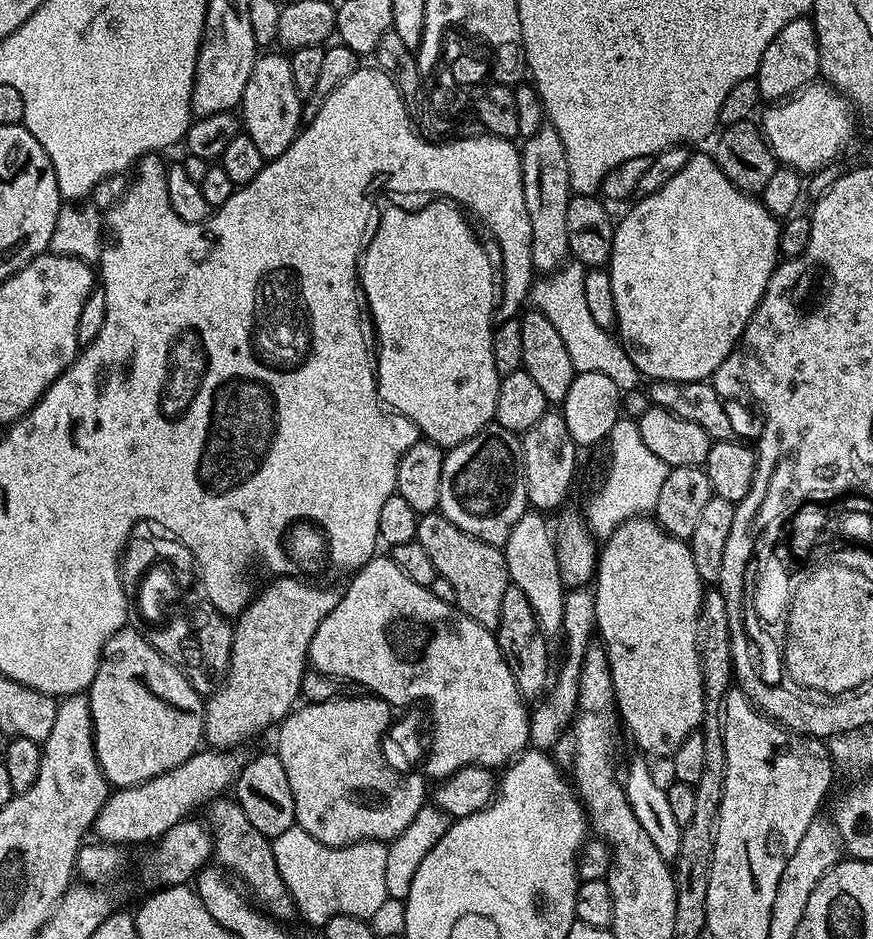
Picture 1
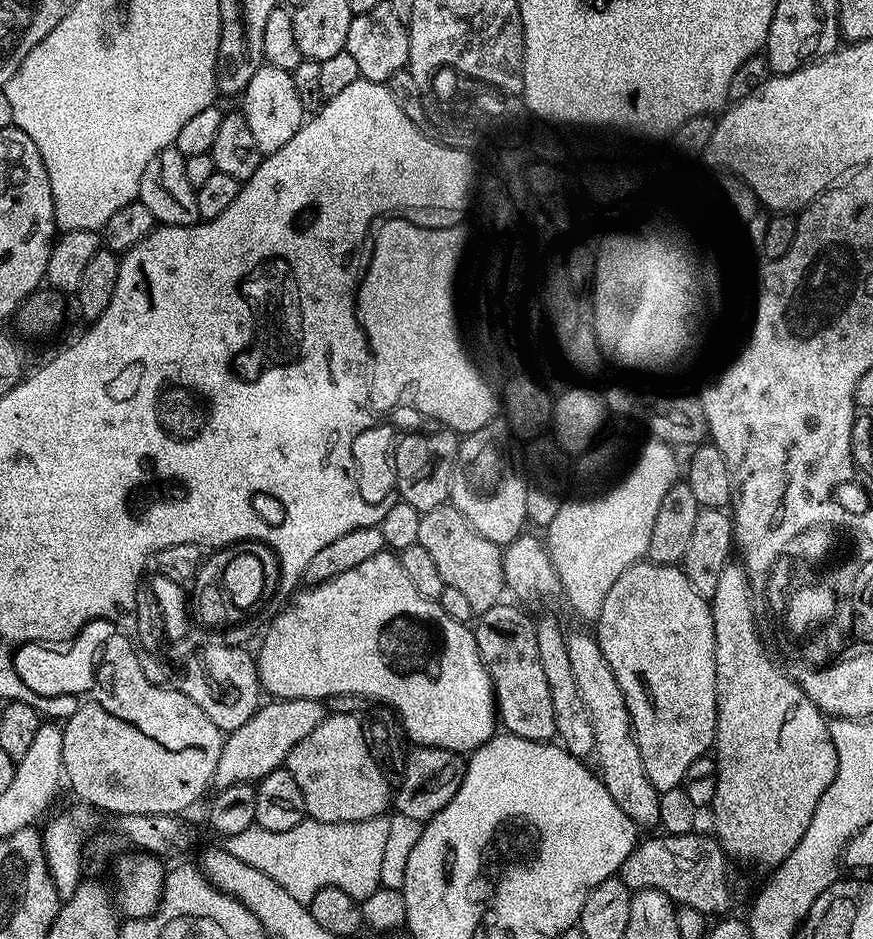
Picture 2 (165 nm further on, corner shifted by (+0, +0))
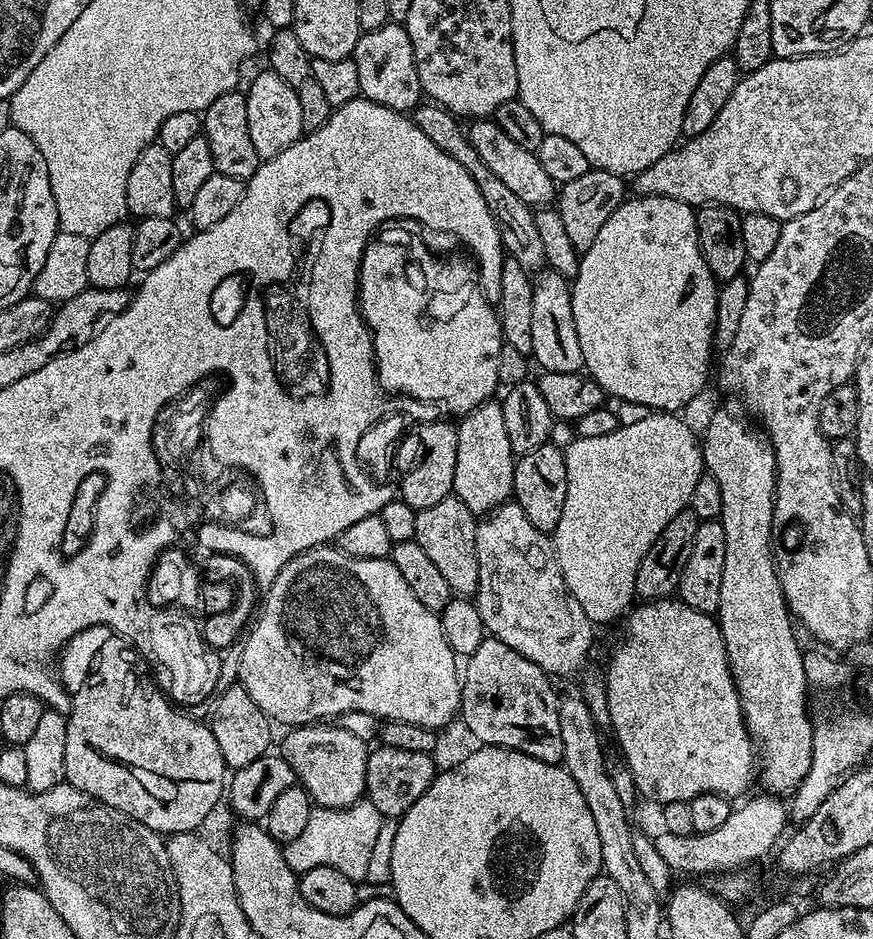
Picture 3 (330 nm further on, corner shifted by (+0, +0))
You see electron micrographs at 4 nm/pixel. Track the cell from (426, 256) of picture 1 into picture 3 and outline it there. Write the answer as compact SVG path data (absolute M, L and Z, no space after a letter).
M384 226L364 247L360 263L358 303L360 314L372 334L376 353L376 378L385 393L401 392L412 400L441 404L456 418L489 403L501 387L498 378L502 345L496 309L482 294L473 265L464 260L439 260L418 237L404 226Z

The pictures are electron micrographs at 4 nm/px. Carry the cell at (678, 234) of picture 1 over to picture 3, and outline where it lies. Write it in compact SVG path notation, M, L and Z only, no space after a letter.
M639 194L625 199L623 204L610 214L610 219L598 230L590 250L582 253L578 274L571 281L572 305L574 306L574 327L578 330L578 343L582 345L582 358L587 375L593 376L609 396L617 396L628 404L641 404L644 410L655 410L665 414L676 414L684 408L704 388L708 380L708 363L714 360L712 346L712 331L714 330L714 310L716 309L716 294L718 282L710 274L710 266L706 266L704 255L700 252L698 230L696 229L696 214L693 205L678 202L669 196L642 196Z

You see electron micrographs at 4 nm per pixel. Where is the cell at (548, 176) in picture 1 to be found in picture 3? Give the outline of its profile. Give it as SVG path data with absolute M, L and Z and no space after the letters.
M544 270L532 281L534 290L530 317L531 359L537 360L545 372L570 374L584 368L582 345L578 343L578 330L574 327L574 306L569 281L562 274Z

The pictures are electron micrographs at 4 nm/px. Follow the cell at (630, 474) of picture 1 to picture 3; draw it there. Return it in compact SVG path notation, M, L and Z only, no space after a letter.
M653 411L651 414L644 414L641 420L636 420L633 424L628 422L621 423L619 428L615 428L610 434L601 434L598 438L576 438L567 448L564 449L566 458L566 502L562 506L562 518L558 518L556 531L551 533L552 547L556 549L556 561L562 570L562 578L578 598L578 606L586 610L586 618L590 618L593 625L608 624L611 620L619 621L633 607L634 597L636 596L636 579L638 578L638 566L642 566L642 558L646 558L646 550L666 530L670 523L670 518L678 514L683 508L688 507L690 494L694 494L694 485L698 483L698 478L705 475L704 453L702 451L701 441L692 433L692 428L681 417L676 414L665 414Z

